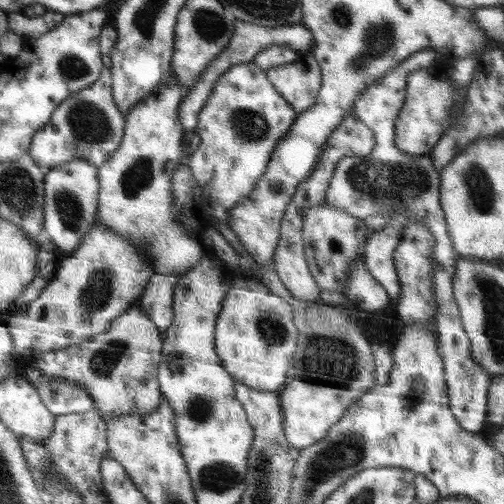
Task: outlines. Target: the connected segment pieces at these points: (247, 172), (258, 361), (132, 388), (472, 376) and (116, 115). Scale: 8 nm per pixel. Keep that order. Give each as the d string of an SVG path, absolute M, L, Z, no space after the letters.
M253 62L232 66L230 70L220 75L198 115L198 122L194 129L196 140L188 148L185 158L185 162L190 166L195 180L202 189L204 217L222 224L228 222L230 210L242 203L262 178L275 146L286 137L286 132L294 124L297 114L292 105L274 88L266 71L258 69Z
M257 277L233 278L215 324L215 351L222 361L222 367L235 382L256 390L277 392L282 384L288 382L292 373L297 346L298 327L294 324L292 305L273 294Z
M129 307L120 317L113 321L105 333L82 342L81 345L72 345L68 349L49 350L41 353L34 363L38 370L48 377L64 379L84 387L95 401L97 414L105 418L122 418L126 414L153 414L159 408L161 395L157 374L162 356L162 337L157 323L146 314L142 307Z
M465 332L462 333L462 340L439 339L438 346L444 363L450 411L463 430L476 434L486 422L488 390L494 376L490 375L482 365L476 363L470 355L470 339Z
M102 69L100 80L88 88L72 93L58 105L54 122L34 138L34 150L30 157L44 170L64 165L65 162L86 158L94 166L104 165L124 140L124 116L113 97L112 69Z

